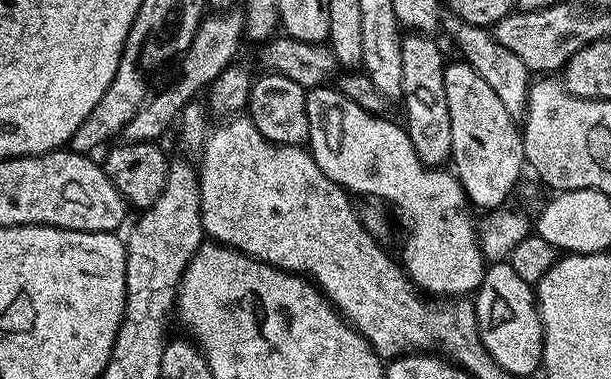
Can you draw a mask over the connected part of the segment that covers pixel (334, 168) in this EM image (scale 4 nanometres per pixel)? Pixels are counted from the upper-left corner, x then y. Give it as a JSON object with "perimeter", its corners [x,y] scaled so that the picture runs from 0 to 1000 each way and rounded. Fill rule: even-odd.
{"perimeter":[[[547,227],[511,230],[502,240],[502,306],[502,377],[509,412],[519,425],[519,446],[525,446],[538,478],[576,517],[602,515],[607,522],[602,528],[632,538],[643,567],[646,554],[645,575],[650,588],[653,575],[655,594],[666,607],[666,623],[660,631],[656,702],[673,747],[705,784],[758,784],[782,770],[799,697],[784,654],[781,578],[771,570],[774,549],[743,459],[732,446],[700,446],[682,414],[682,393],[676,393],[676,372],[669,372],[664,332],[653,327],[651,335],[640,309],[607,303],[591,288],[591,277],[578,277],[578,266],[571,266],[571,256],[565,256]]]}

